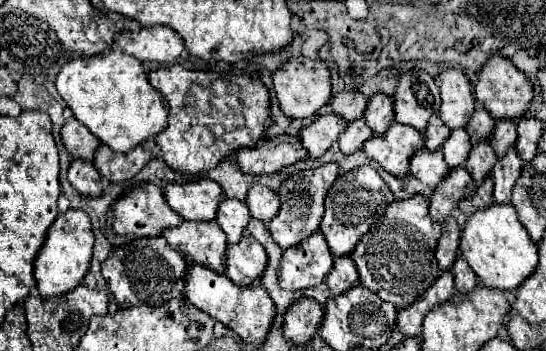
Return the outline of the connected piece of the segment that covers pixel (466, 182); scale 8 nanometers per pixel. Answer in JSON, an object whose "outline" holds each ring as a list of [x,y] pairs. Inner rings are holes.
{"outline":[[[451,168],[449,174],[437,184],[431,200],[429,200],[429,214],[435,222],[443,222],[449,212],[457,206],[463,196],[471,196],[475,190],[465,190],[471,186],[471,176],[467,174],[465,168]]]}

